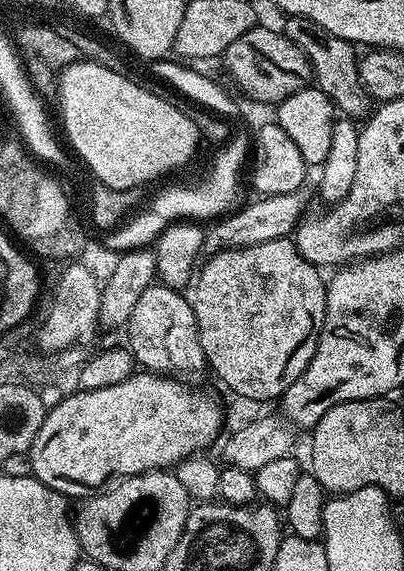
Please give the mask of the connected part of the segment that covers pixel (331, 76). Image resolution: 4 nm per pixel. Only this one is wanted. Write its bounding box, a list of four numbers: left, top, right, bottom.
[283,16,371,120]

